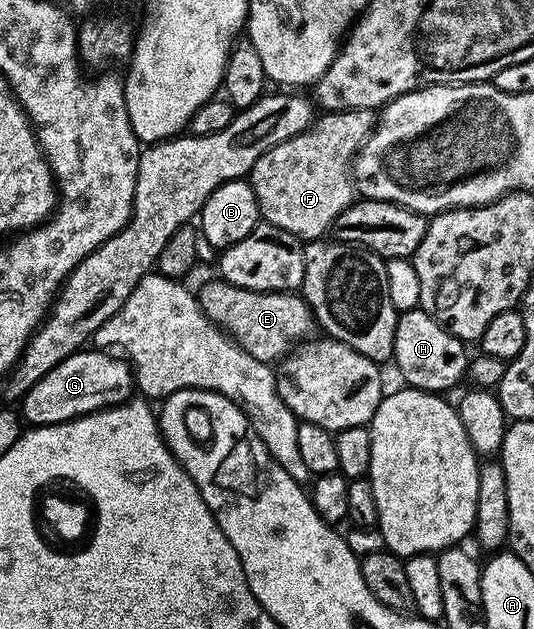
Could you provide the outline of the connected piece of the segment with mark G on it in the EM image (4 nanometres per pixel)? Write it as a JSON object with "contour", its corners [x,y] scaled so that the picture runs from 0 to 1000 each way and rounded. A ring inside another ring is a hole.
{"contour":[[[152,553],[124,566],[124,572],[94,585],[94,591],[86,591],[86,598],[79,598],[79,604],[71,604],[64,617],[45,625],[34,652],[54,679],[135,671],[165,658],[182,658],[185,652],[200,652],[204,645],[221,645],[249,631],[251,603],[245,580],[215,561],[197,560],[187,553],[165,555]]]}

